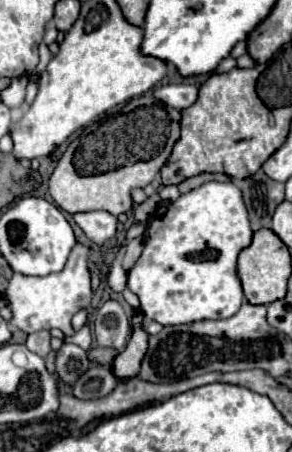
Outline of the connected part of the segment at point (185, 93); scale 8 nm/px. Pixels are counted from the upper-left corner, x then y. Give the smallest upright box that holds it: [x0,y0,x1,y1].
[153,84,197,110]

